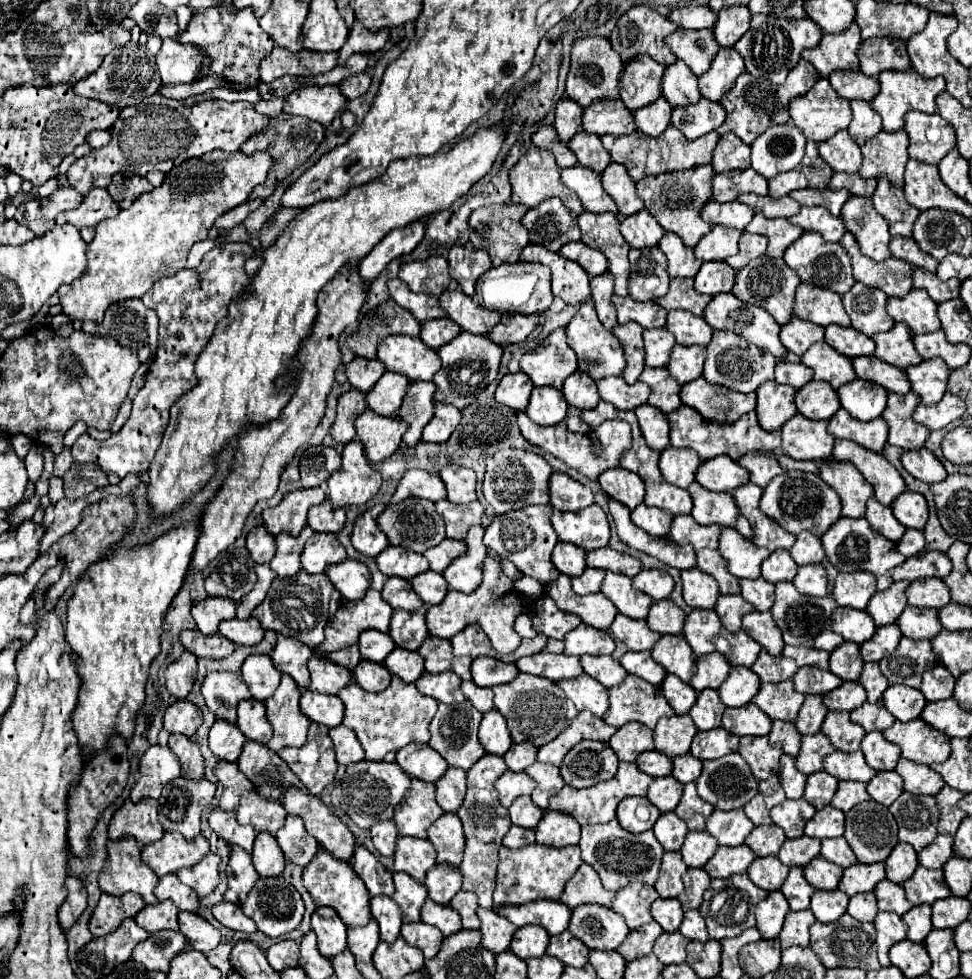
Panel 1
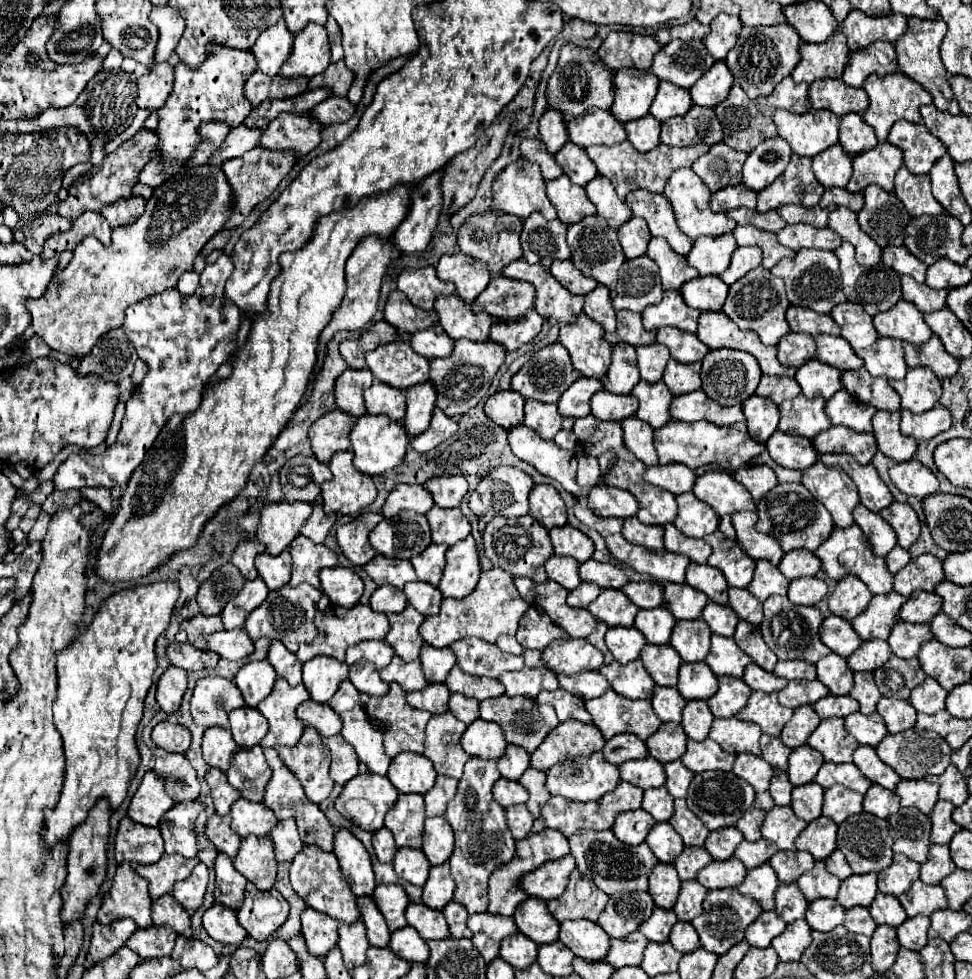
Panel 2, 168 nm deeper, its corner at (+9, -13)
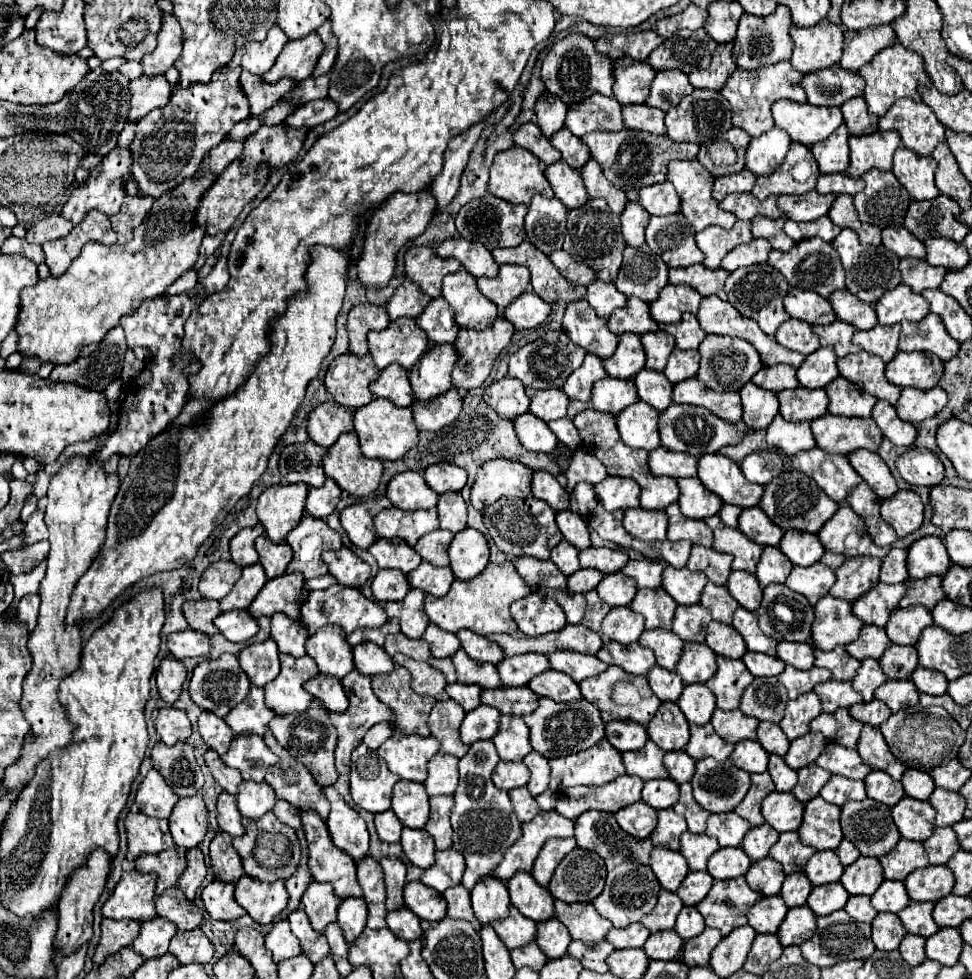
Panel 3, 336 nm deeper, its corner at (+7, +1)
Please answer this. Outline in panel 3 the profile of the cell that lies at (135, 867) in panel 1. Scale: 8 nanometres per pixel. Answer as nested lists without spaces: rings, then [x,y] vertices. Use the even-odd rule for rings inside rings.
[[[137,870],[123,872],[115,892],[103,904],[103,918],[131,918],[131,920],[153,920],[155,912],[155,874],[141,874]]]

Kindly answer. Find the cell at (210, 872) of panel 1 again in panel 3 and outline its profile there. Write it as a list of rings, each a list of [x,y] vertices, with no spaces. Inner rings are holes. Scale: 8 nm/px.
[[[189,848],[185,854],[187,854],[187,868],[181,874],[177,886],[179,886],[179,890],[183,890],[187,900],[193,900],[207,874],[207,866],[205,866],[205,858],[199,848]]]

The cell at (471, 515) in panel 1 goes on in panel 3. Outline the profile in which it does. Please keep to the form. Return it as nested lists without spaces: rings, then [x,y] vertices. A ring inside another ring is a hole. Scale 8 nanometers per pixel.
[[[459,492],[441,494],[437,502],[437,512],[443,530],[461,532],[463,528],[467,528],[467,504]]]

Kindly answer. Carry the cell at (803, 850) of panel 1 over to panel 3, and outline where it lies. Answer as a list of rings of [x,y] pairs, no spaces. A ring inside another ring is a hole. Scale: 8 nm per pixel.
[[[785,832],[785,834],[781,834],[779,842],[771,848],[769,856],[783,864],[785,874],[793,874],[793,872],[805,870],[805,864],[813,852],[815,852],[815,848],[801,844],[797,832]]]

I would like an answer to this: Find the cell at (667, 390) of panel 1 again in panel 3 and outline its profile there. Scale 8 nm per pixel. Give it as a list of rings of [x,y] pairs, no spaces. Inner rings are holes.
[[[643,368],[635,376],[635,384],[637,384],[637,390],[639,390],[639,398],[645,400],[655,410],[663,412],[671,404],[673,384],[665,378],[665,374]]]

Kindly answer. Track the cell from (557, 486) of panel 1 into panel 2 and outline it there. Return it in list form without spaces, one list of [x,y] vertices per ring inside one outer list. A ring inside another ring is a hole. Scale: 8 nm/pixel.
[[[537,484],[531,490],[529,502],[531,502],[531,516],[539,520],[547,530],[567,524],[565,502],[553,486]]]

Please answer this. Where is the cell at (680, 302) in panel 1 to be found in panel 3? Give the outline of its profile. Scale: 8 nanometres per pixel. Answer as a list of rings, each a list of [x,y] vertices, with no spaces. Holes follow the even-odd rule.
[[[667,284],[657,300],[653,300],[651,316],[657,324],[677,324],[685,312],[697,314],[701,294],[687,284]]]

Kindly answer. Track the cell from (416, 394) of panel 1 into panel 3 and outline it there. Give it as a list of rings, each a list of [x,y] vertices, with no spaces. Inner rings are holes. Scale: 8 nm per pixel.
[[[453,344],[431,346],[425,356],[411,368],[409,380],[413,386],[415,398],[427,402],[451,388],[451,372],[457,360],[457,350]]]

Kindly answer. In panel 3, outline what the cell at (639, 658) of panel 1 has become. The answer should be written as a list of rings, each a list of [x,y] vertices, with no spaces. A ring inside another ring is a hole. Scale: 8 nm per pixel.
[[[619,642],[603,644],[603,648],[595,654],[605,664],[617,664],[631,674],[647,674],[649,668],[655,664],[655,656],[649,648],[633,642],[629,646]]]

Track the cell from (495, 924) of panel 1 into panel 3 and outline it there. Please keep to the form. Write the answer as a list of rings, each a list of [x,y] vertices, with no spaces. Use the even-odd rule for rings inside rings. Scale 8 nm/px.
[[[493,874],[483,876],[483,880],[475,884],[475,888],[471,890],[471,900],[475,916],[481,920],[481,924],[505,918],[511,906],[505,882],[495,878]]]

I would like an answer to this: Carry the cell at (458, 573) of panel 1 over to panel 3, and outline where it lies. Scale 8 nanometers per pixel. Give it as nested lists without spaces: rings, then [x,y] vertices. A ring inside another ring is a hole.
[[[465,528],[455,534],[449,546],[451,570],[457,580],[471,580],[489,564],[489,546],[485,536],[475,528]]]

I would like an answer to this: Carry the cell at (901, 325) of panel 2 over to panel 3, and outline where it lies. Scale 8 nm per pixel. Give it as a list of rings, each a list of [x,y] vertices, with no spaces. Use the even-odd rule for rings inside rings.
[[[899,284],[897,288],[883,294],[875,304],[879,324],[899,324],[903,320],[919,322],[923,316],[929,314],[927,300],[913,292],[909,286]]]

